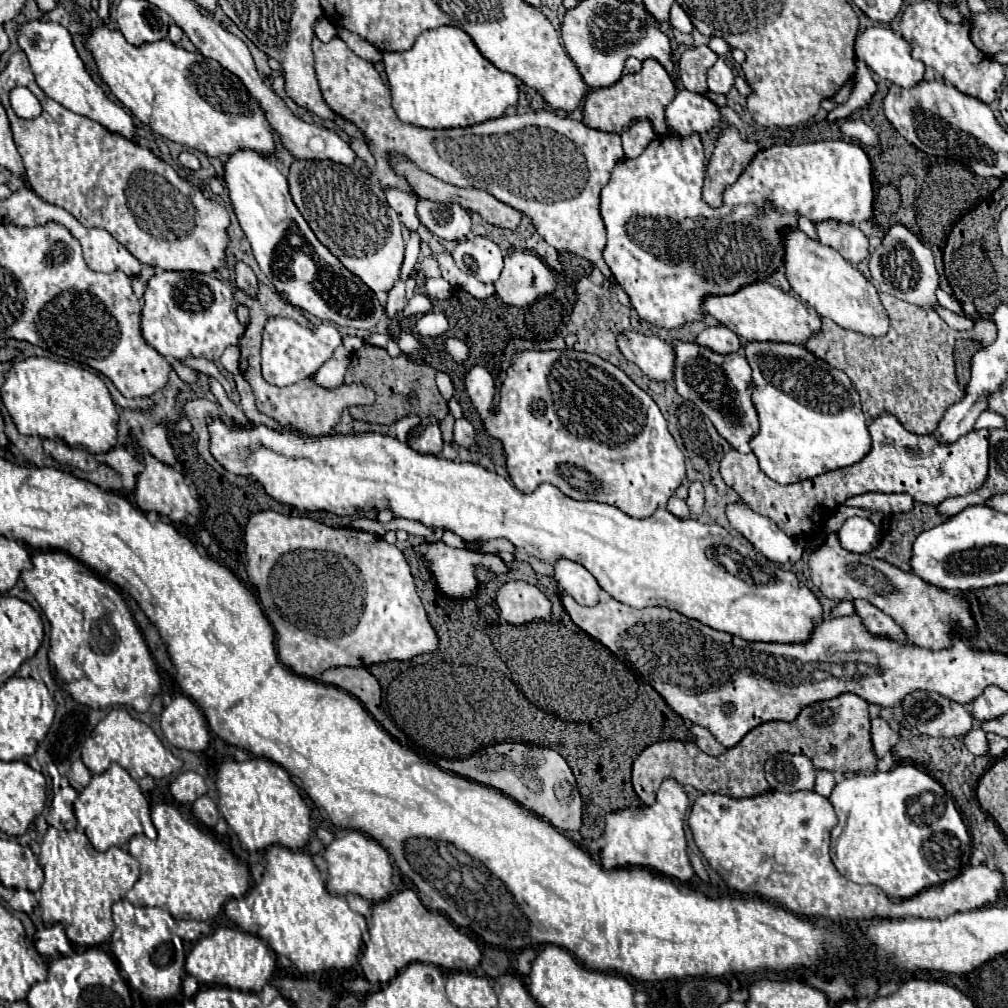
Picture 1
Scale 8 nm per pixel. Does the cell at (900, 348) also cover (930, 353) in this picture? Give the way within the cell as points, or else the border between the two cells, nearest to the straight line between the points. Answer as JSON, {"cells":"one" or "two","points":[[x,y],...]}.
{"cells":"one","points":[[914,341]]}

